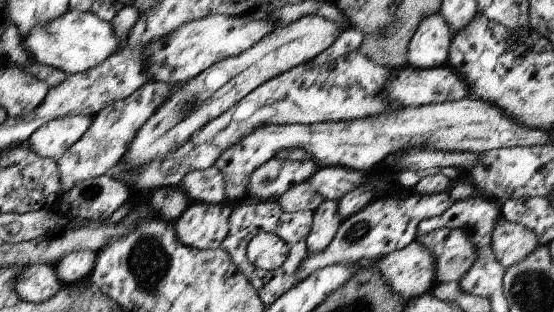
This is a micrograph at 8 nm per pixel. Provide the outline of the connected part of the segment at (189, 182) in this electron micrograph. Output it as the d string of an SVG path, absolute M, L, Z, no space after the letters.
M215 165L189 172L178 186L190 202L210 205L226 202L224 176Z

